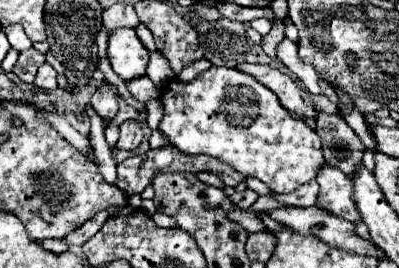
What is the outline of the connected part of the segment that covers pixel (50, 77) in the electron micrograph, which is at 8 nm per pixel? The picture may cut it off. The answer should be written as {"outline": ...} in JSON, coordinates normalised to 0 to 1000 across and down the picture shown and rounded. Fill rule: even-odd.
{"outline":[[[110,235],[95,272],[90,272],[90,295],[85,295],[85,317],[95,332],[145,332],[145,310],[140,310],[140,265]]]}

